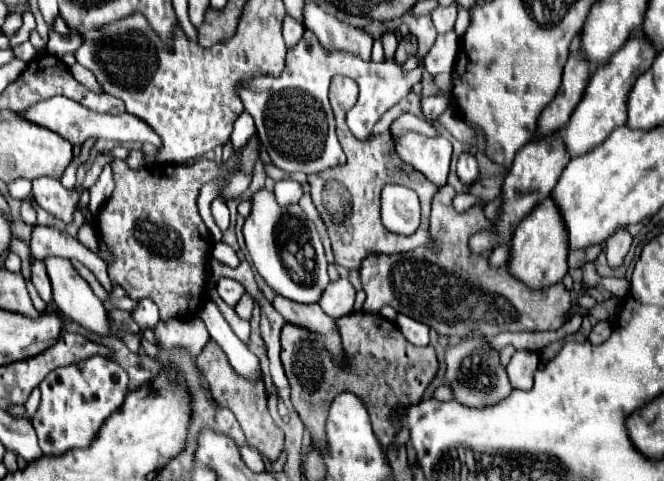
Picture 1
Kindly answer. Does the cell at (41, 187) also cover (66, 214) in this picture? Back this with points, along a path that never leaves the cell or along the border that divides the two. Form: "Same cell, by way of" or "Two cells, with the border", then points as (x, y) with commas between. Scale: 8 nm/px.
Same cell, by way of (62, 192)

